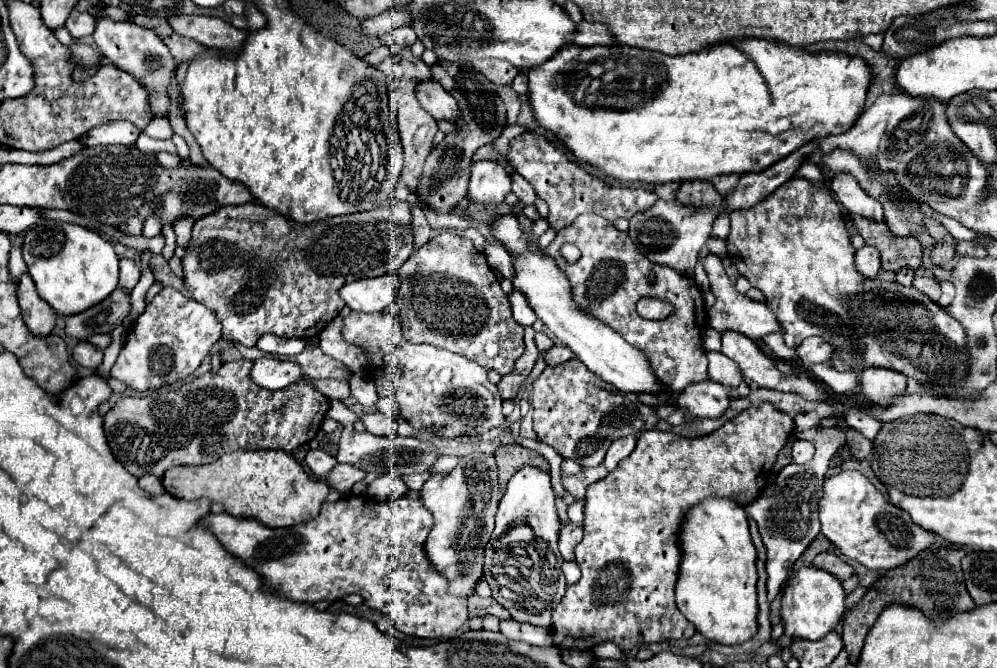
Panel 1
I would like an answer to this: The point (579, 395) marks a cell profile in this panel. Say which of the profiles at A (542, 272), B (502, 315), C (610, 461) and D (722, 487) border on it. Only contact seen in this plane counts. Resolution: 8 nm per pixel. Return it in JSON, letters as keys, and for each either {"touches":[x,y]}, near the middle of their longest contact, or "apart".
{"A":{"touches":[584,365]},"B":"apart","C":{"touches":[617,439]},"D":{"touches":[645,430]}}

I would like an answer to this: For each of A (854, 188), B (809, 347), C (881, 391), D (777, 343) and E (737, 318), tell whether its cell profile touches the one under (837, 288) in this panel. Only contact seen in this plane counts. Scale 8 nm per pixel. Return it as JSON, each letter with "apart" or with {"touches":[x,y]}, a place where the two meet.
{"A":{"touches":[836,198]},"B":{"touches":[823,339]},"C":{"touches":[884,367]},"D":{"touches":[785,342]},"E":{"touches":[775,315]}}

